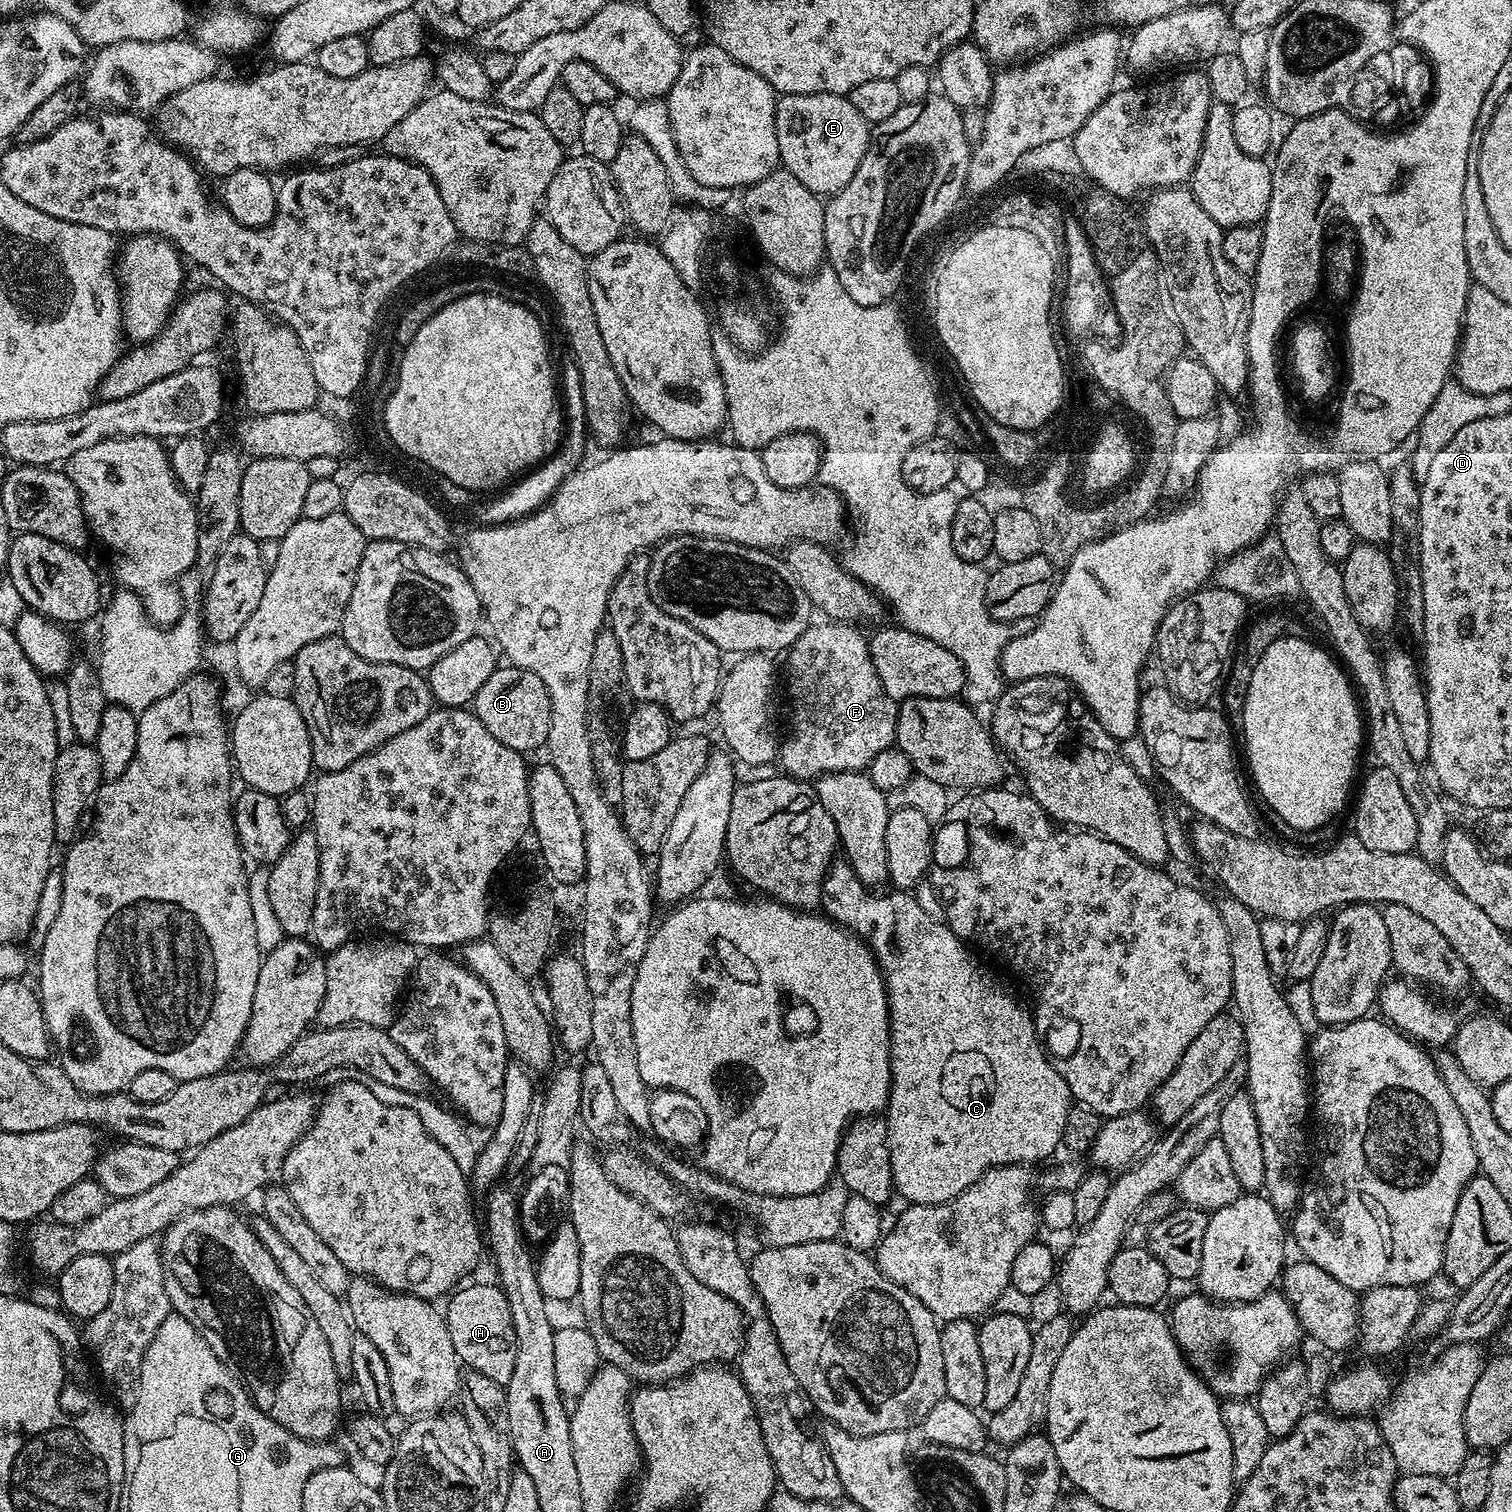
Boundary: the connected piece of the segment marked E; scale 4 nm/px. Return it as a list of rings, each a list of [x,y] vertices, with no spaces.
[[[815,92],[814,94],[781,95],[776,102],[776,129],[780,164],[806,190],[821,198],[840,192],[858,171],[868,149],[870,125],[847,96]]]

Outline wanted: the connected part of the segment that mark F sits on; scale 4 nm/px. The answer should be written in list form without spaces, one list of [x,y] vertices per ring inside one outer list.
[[[824,622],[828,624],[813,623],[804,631],[792,647],[787,649],[788,656],[788,696],[792,699],[792,717],[788,720],[788,733],[785,734],[784,740],[778,744],[778,764],[781,764],[783,771],[795,780],[815,781],[821,776],[826,776],[830,772],[864,772],[868,763],[882,750],[893,747],[896,742],[896,723],[898,722],[899,703],[892,700],[884,693],[882,682],[879,681],[878,674],[875,673],[874,662],[871,661],[870,650],[868,649],[869,641],[866,636],[859,632],[859,627],[853,626],[848,622]]]

